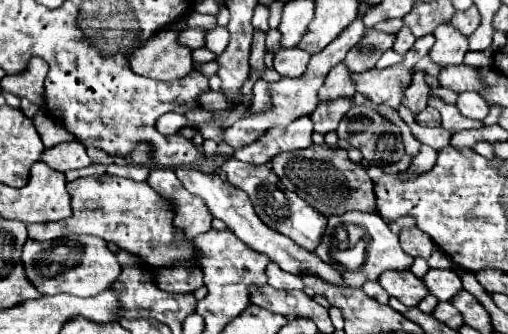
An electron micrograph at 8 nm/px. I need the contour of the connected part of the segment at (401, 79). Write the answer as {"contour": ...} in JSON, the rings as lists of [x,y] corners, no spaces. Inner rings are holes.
{"contour":[[[435,36],[419,38],[413,48],[405,54],[405,60],[401,64],[389,66],[389,68],[371,68],[361,74],[351,74],[351,80],[355,82],[355,90],[363,94],[367,100],[379,106],[387,106],[397,110],[399,102],[403,98],[403,90],[407,88],[407,82],[411,82],[411,68],[427,56],[427,50],[431,50],[435,42]]]}

